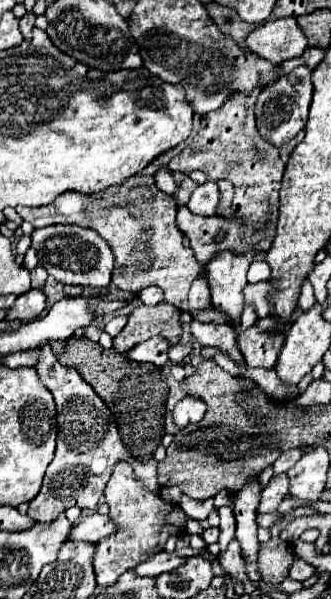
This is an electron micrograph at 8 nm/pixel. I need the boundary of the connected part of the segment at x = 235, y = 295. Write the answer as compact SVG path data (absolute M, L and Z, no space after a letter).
M222 251L210 261L206 267L206 277L210 279L210 293L212 305L230 317L230 323L236 325L240 321L244 309L244 287L246 271L250 261L246 255L236 255L232 251Z

